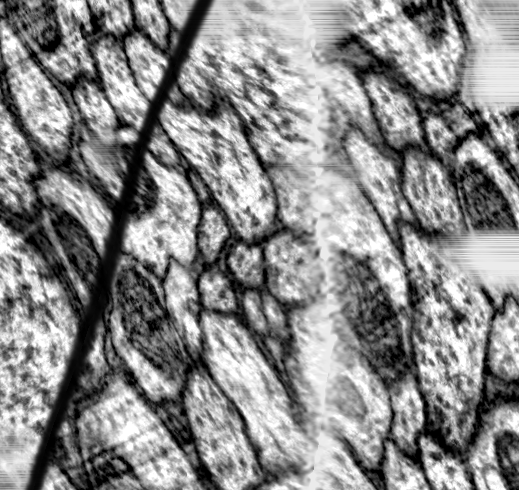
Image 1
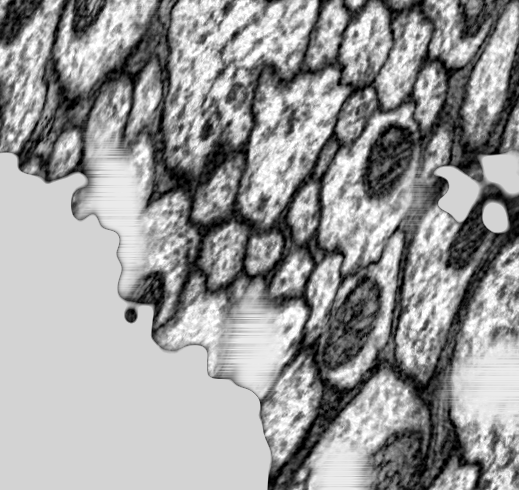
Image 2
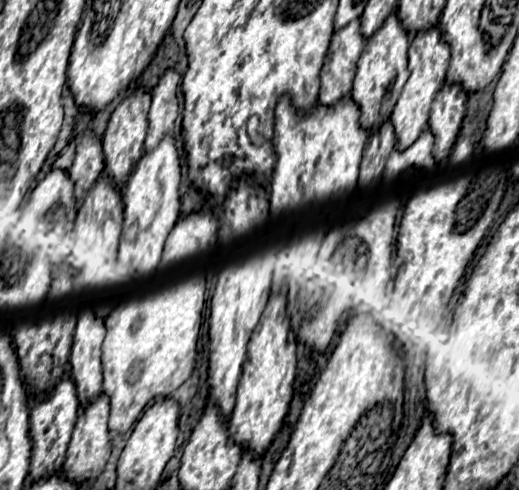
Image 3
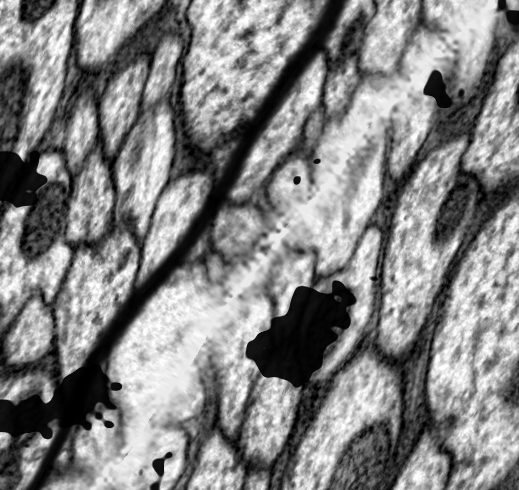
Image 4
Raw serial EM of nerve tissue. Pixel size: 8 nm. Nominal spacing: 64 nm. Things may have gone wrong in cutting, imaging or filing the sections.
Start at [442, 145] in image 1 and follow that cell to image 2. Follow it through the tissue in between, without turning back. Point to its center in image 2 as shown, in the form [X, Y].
[65, 154]

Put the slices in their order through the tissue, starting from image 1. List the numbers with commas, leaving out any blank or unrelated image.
1, 2, 3, 4

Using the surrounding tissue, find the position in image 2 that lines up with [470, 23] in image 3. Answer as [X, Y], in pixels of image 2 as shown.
[450, 0]

